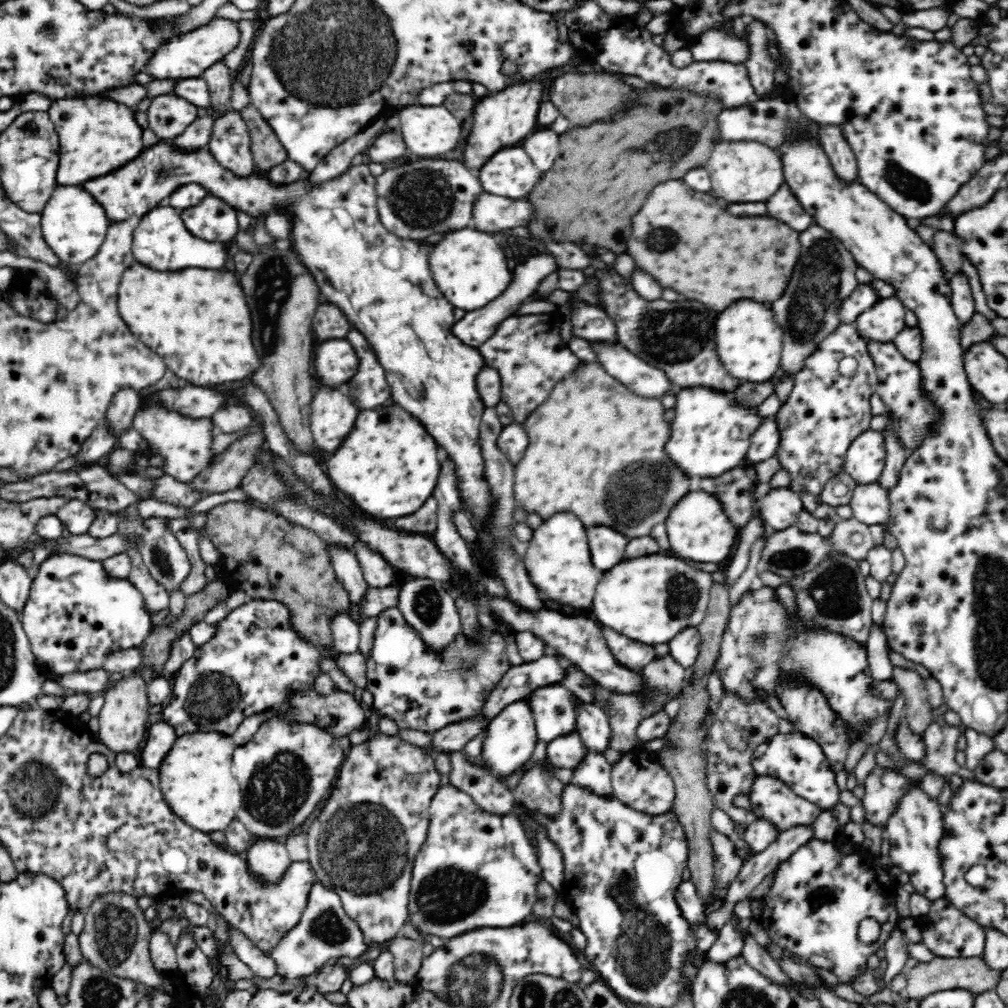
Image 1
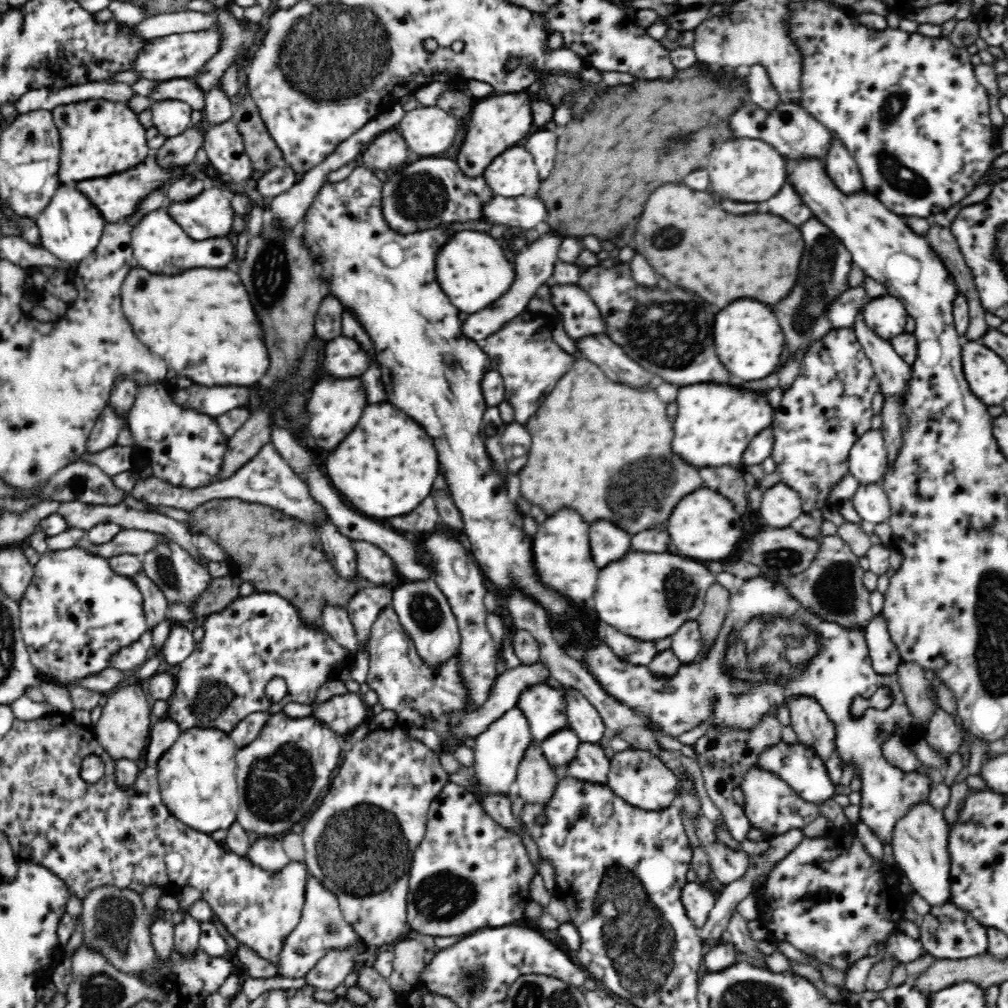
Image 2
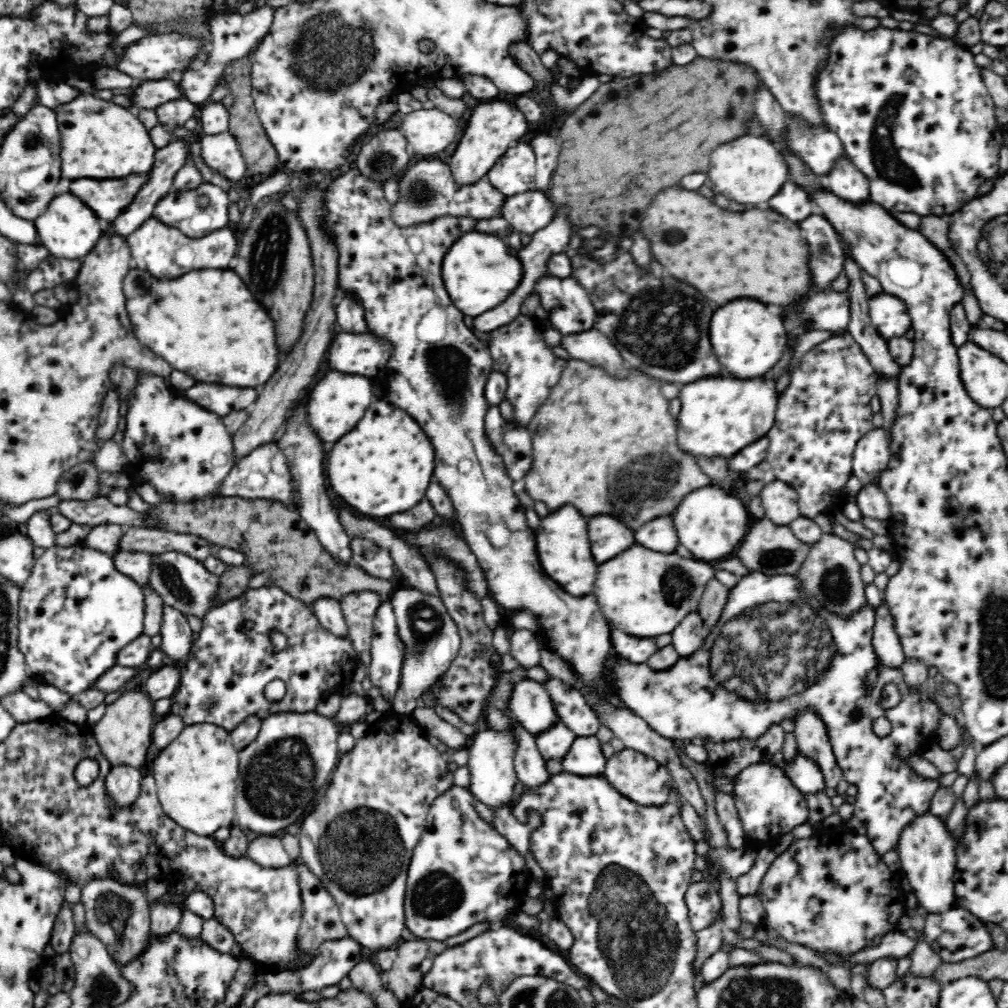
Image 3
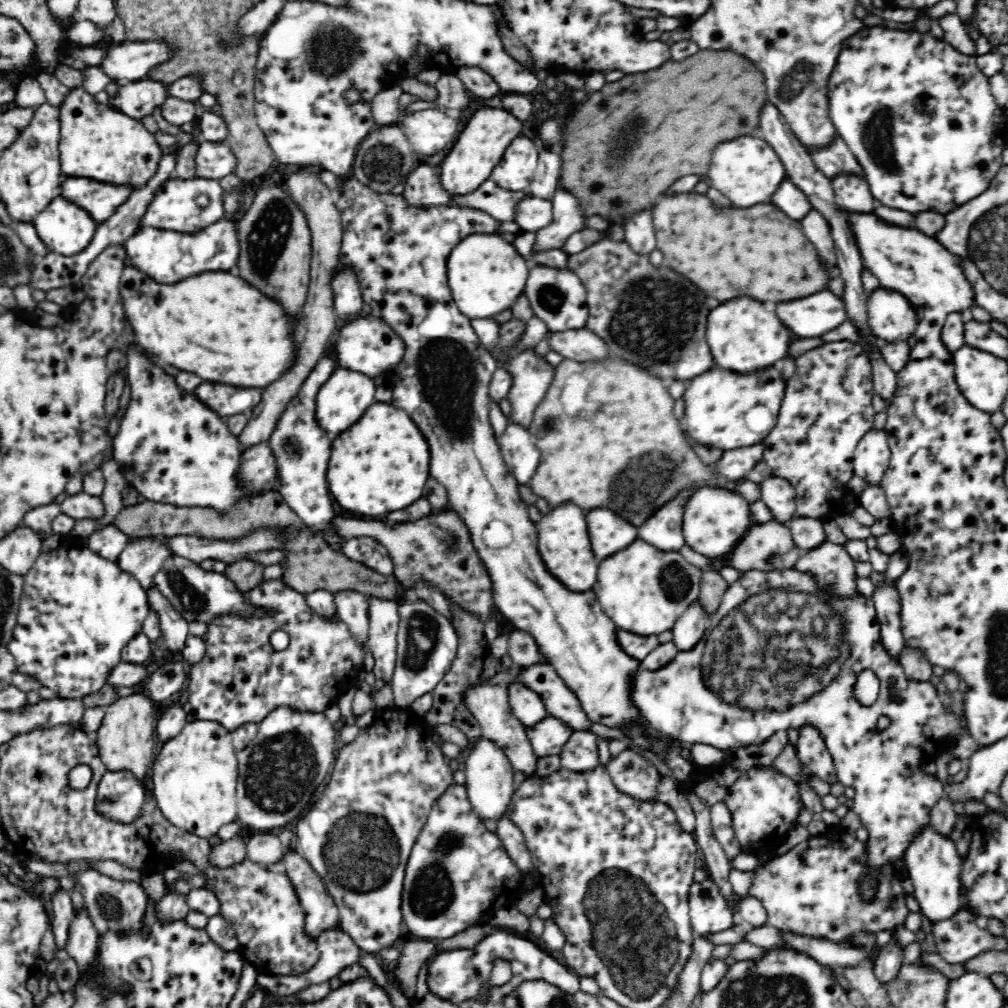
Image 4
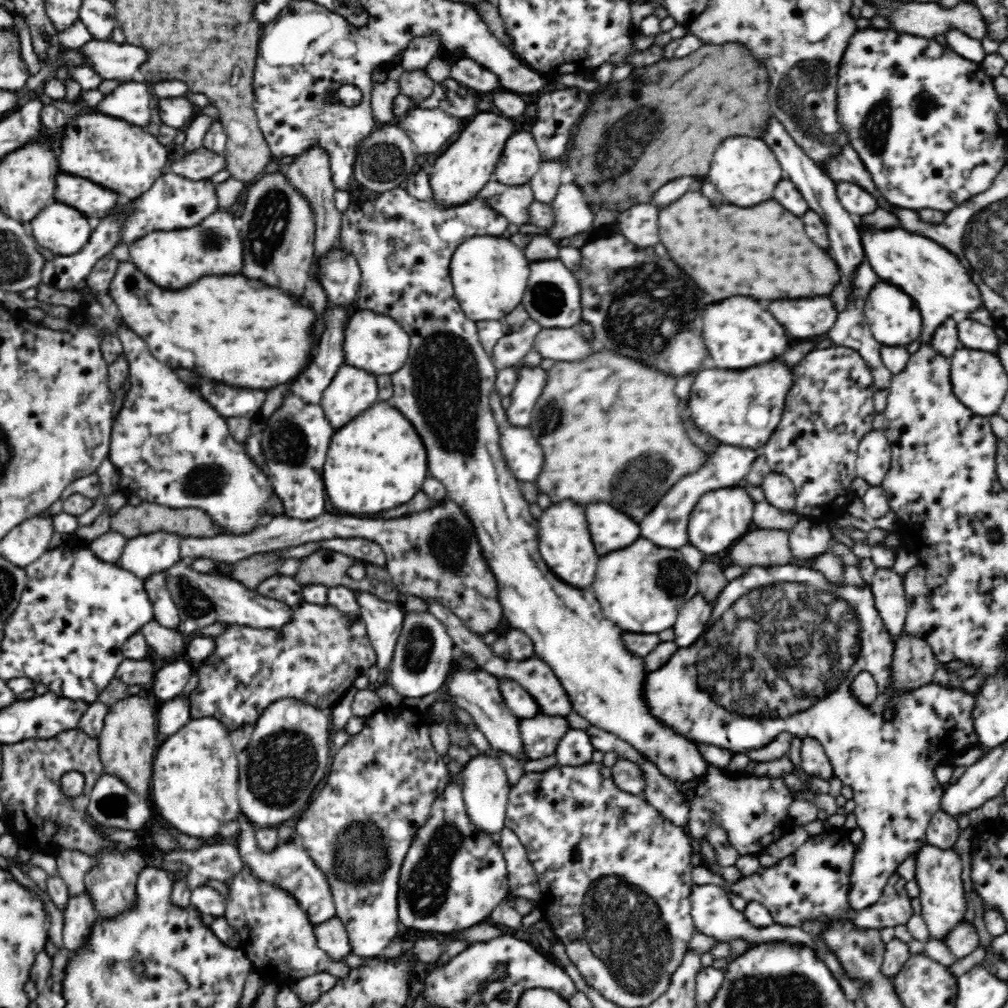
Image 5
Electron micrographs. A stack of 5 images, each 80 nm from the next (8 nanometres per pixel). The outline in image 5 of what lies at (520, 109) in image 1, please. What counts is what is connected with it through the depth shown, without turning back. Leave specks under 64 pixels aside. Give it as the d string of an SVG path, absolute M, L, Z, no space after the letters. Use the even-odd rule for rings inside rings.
M482 112L478 114L468 128L460 134L438 156L429 174L432 198L430 203L438 209L452 209L455 206L465 205L480 194L486 183L493 180L493 175L502 156L502 150L506 140L516 132L514 121L508 117L502 118L502 114Z

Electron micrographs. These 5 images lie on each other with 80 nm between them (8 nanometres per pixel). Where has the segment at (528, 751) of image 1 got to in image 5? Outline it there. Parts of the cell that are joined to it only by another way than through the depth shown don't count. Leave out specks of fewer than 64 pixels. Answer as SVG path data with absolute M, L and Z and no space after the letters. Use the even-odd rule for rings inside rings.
M494 753L492 755L482 755L471 758L465 764L462 771L462 798L466 805L466 815L470 819L470 825L476 829L492 835L500 832L505 827L505 816L508 806L508 792L511 784L500 765L500 761Z

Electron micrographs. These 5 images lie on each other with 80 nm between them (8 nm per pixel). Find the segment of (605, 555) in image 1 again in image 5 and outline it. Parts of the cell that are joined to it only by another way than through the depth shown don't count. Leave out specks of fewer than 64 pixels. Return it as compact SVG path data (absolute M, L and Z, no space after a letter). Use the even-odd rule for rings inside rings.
M592 502L586 506L590 534L598 554L608 554L630 546L640 538L640 526L606 502Z

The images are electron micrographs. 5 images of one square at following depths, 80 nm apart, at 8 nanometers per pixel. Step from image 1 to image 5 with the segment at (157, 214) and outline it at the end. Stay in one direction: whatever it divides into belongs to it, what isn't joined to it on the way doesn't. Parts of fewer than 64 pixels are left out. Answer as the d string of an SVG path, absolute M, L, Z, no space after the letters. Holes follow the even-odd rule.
M216 210L194 226L148 233L146 238L130 244L129 253L132 262L154 285L173 291L186 288L202 276L234 274L244 268L242 236L236 218L226 210Z

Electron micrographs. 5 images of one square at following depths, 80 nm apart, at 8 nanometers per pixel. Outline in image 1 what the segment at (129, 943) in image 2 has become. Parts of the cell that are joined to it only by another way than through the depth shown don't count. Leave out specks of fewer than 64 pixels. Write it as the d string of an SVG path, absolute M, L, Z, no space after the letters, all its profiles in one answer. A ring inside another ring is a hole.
M106 892L94 898L84 915L84 927L78 935L80 948L90 964L99 966L106 972L116 974L119 978L129 978L141 982L154 989L167 985L163 975L156 970L153 958L150 956L149 942L153 933L149 921L144 916L144 910L138 905L138 897L125 892Z

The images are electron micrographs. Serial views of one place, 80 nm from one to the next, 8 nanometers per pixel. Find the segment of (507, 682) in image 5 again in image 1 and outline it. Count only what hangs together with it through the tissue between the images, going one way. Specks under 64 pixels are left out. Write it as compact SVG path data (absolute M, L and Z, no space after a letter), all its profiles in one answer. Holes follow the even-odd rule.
M559 683L536 688L524 699L534 716L538 740L550 740L576 732L576 706L580 698Z

